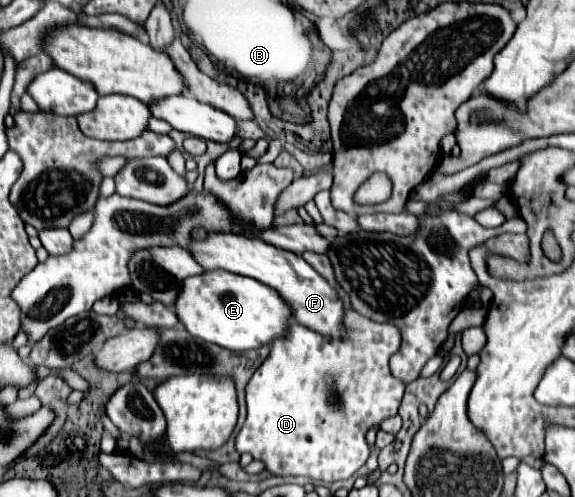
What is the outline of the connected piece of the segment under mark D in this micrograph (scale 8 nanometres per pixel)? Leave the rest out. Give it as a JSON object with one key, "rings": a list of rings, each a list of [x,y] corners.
{"rings":[[[347,307],[349,339],[335,341],[301,325],[291,325],[289,335],[273,343],[269,357],[247,383],[247,419],[235,437],[239,455],[249,453],[267,465],[271,475],[303,475],[315,481],[343,481],[353,477],[369,457],[367,431],[387,417],[397,415],[405,383],[389,371],[389,357],[401,347],[401,333],[393,323],[375,323]]]}

